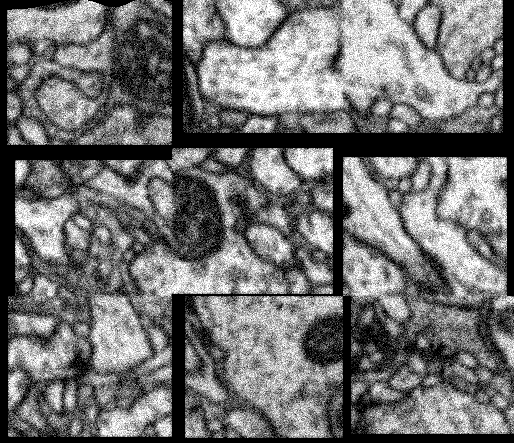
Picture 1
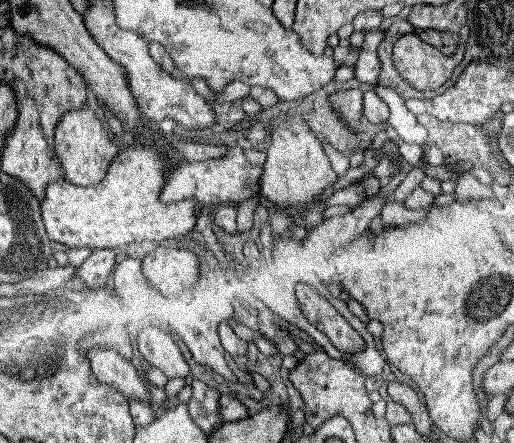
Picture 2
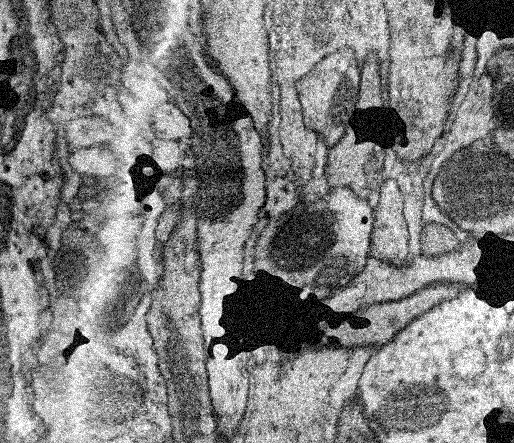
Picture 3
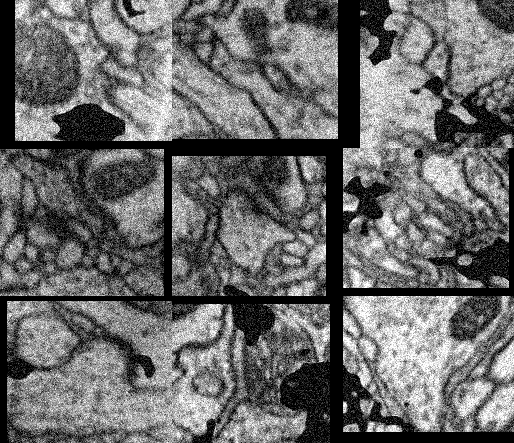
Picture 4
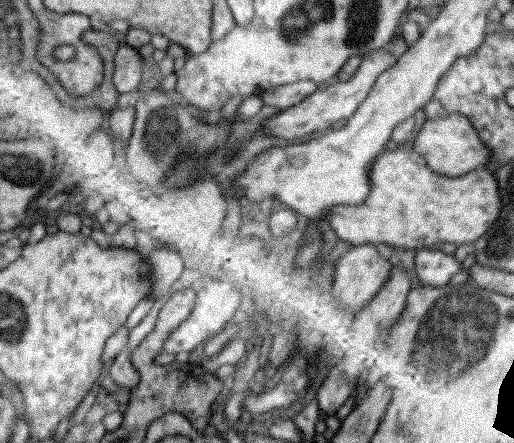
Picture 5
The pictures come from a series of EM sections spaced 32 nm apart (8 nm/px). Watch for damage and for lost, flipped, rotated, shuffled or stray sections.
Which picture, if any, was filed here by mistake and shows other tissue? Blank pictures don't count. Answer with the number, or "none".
3

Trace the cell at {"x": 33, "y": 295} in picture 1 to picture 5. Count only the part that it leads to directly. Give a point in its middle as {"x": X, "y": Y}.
{"x": 306, "y": 422}

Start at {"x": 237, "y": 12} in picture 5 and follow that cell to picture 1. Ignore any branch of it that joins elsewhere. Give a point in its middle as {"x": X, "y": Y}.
{"x": 411, "y": 2}

